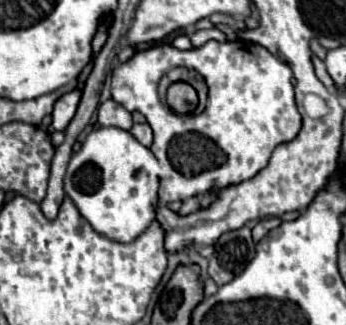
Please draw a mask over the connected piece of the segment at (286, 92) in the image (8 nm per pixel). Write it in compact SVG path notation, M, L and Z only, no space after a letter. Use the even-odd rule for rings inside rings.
M211 40L211 42L203 44L201 48L193 48L187 52L181 52L181 50L173 48L171 44L159 44L159 46L151 46L147 50L137 50L133 58L115 66L111 70L113 100L119 102L121 106L125 106L127 110L139 110L141 114L145 114L145 118L149 120L149 126L153 128L155 140L153 140L151 152L155 154L155 158L161 164L161 174L159 174L161 202L167 204L177 198L187 200L191 196L211 190L213 186L223 188L229 184L237 184L237 182L253 178L253 174L257 174L257 170L265 168L275 146L293 140L301 128L301 114L295 106L291 76L293 74L287 64L277 60L267 48L253 44L253 42L247 42L247 48L245 48L245 44L241 44L241 42ZM177 66L193 68L205 78L207 88L209 88L209 98L207 98L207 106L201 114L177 114L171 108L161 104L159 94L157 94L159 74L165 74Z

